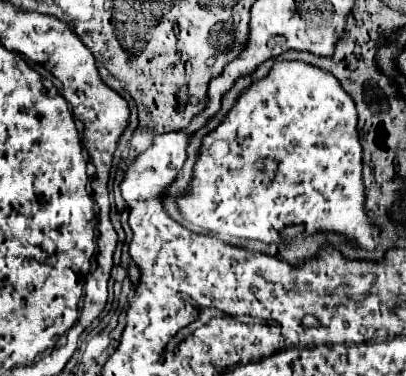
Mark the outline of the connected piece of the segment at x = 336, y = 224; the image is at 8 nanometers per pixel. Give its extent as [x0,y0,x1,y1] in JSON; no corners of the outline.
[179,61,379,249]

